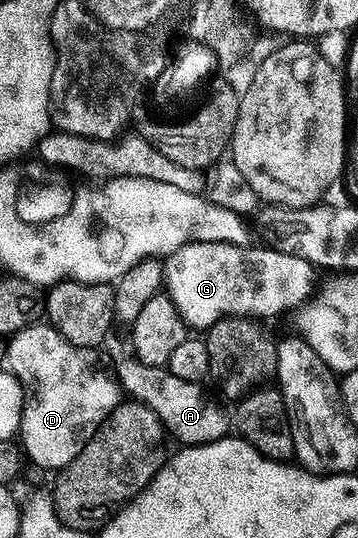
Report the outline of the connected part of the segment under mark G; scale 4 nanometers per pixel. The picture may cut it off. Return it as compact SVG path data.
M189 242L166 255L164 287L190 328L206 330L223 317L270 320L310 301L318 271L309 261L280 248L255 248L218 242Z

